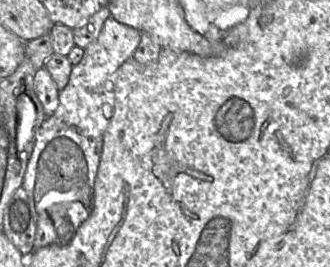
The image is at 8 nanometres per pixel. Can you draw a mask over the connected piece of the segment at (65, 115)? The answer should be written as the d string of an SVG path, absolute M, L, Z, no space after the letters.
M113 16L107 18L99 36L84 49L84 56L81 62L72 67L68 84L62 91L59 92L59 105L55 113L50 117L46 117L46 119L44 120L40 128L37 130L34 139L34 148L29 158L26 172L23 178L22 186L21 186L26 191L29 198L33 200L35 205L35 210L37 212L37 227L36 227L36 235L35 235L34 247L33 247L34 251L51 244L68 243L70 240L68 240L67 242L59 241L57 235L57 228L60 228L60 230L69 230L70 232L75 234L80 224L90 214L92 208L92 200L94 196L94 182L96 179L100 158L102 154L103 137L109 125L109 122L114 114L115 93L114 93L113 76L116 73L116 71L120 68L120 66L126 60L128 60L133 56L133 53L136 50L137 46L139 45L140 40L141 40L141 32L139 30L118 22Z

